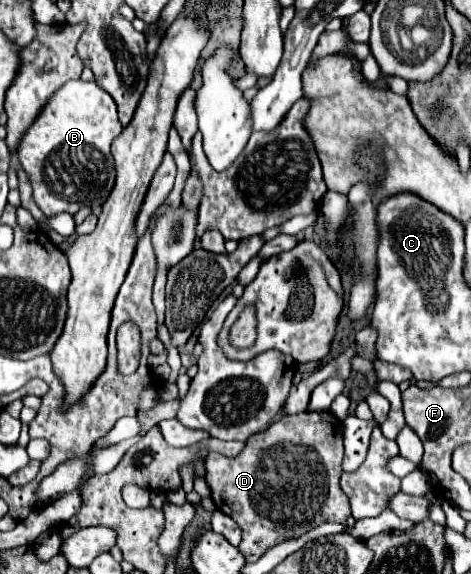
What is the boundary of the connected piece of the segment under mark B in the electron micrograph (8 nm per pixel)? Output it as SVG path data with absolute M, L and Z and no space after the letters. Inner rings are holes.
M80 78L68 80L64 86L60 86L54 92L54 96L44 104L36 120L30 124L30 130L22 134L20 138L22 142L18 144L20 164L32 180L36 204L46 216L56 216L62 212L76 214L80 208L88 206L88 200L92 208L100 208L100 204L104 202L104 198L110 194L114 186L116 174L114 174L114 160L110 154L110 144L120 132L122 132L122 124L118 120L116 102L96 82L84 82ZM52 150L54 150L54 176L50 174L52 172L52 162L50 162Z

